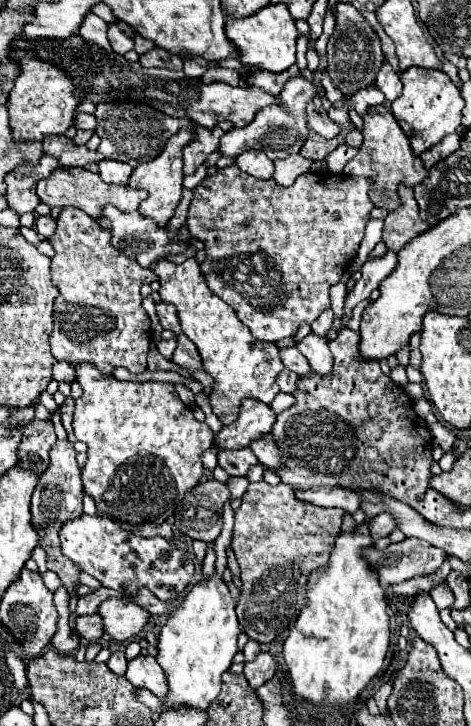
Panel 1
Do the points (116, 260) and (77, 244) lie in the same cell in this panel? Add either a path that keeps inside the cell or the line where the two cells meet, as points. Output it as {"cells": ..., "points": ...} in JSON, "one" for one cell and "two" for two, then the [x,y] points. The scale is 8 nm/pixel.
{"cells":"one","points":[[109,268]]}

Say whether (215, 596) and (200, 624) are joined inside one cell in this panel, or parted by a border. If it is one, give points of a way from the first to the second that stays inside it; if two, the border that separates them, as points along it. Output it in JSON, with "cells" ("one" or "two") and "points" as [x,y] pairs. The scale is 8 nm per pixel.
{"cells":"one","points":[[207,610]]}

